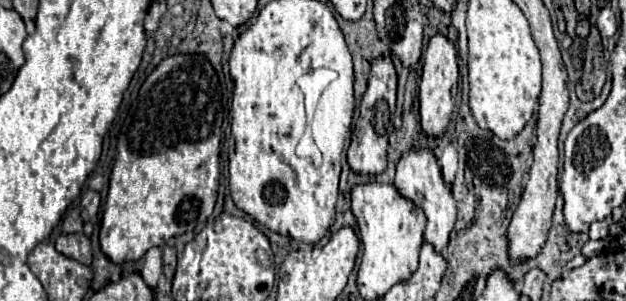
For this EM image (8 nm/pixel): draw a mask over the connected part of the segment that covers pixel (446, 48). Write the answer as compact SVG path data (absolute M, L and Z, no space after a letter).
M435 33L429 39L425 59L423 59L423 73L419 83L419 115L421 115L421 127L427 135L439 137L445 133L445 127L449 125L455 99L457 99L457 83L459 83L459 69L457 69L457 49L451 43L447 35Z

